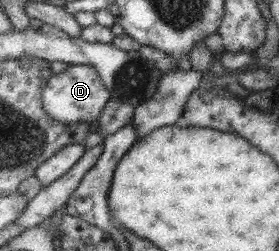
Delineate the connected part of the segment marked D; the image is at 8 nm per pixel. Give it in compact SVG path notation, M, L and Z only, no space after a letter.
M81 64L68 65L62 73L51 74L40 94L42 109L48 116L66 124L78 121L94 124L109 99L110 94L97 72L91 66Z

